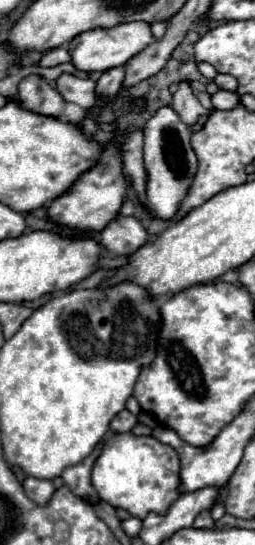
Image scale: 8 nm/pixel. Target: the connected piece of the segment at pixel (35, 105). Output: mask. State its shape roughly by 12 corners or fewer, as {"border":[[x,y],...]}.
{"border":[[43,76],[19,82],[19,102],[31,112],[57,118],[63,96]]}

